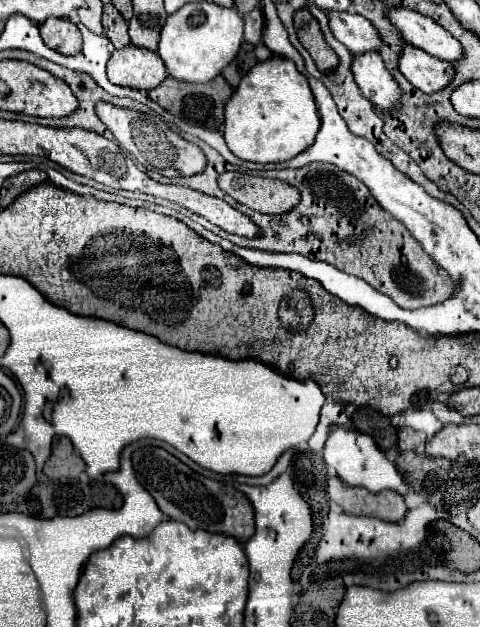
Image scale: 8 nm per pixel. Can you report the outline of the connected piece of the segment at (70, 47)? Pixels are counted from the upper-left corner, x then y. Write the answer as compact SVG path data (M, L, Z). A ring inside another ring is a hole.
M47 18L41 26L41 38L43 42L61 52L61 54L77 54L81 46L81 34L79 28L69 18Z

